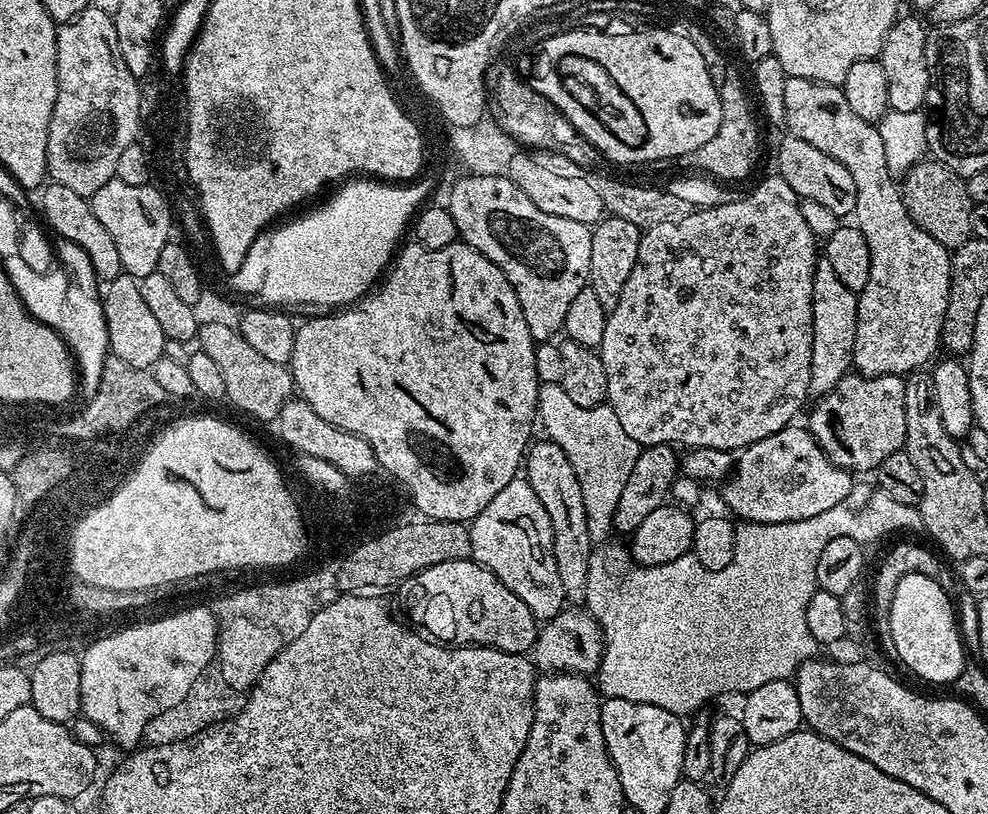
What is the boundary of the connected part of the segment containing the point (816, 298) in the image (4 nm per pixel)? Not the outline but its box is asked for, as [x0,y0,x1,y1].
[810,255,858,396]

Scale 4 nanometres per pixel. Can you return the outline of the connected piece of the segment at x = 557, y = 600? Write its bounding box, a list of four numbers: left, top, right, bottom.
[468,478,566,621]

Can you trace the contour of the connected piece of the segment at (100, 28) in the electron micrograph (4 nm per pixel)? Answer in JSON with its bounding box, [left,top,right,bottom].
[46,7,142,197]

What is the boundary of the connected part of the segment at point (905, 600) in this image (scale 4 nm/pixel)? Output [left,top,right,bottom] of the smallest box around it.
[888,574,966,685]

